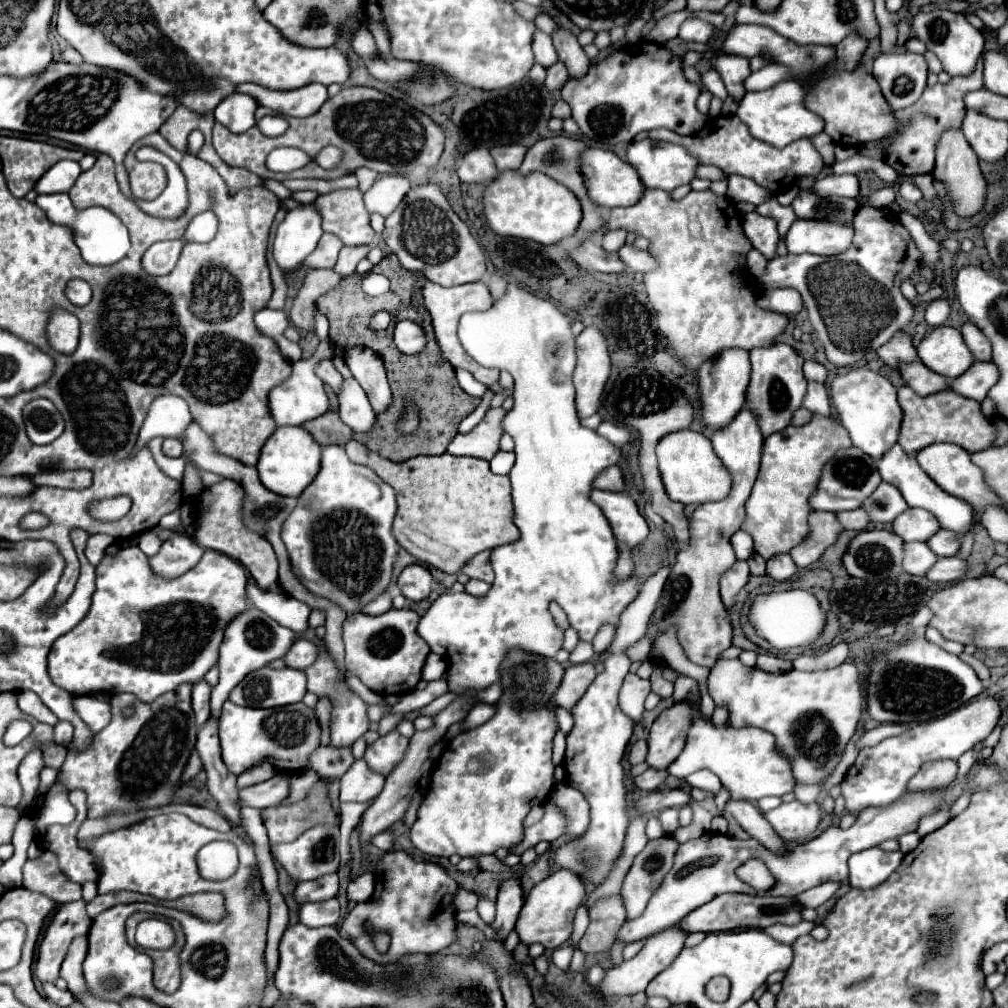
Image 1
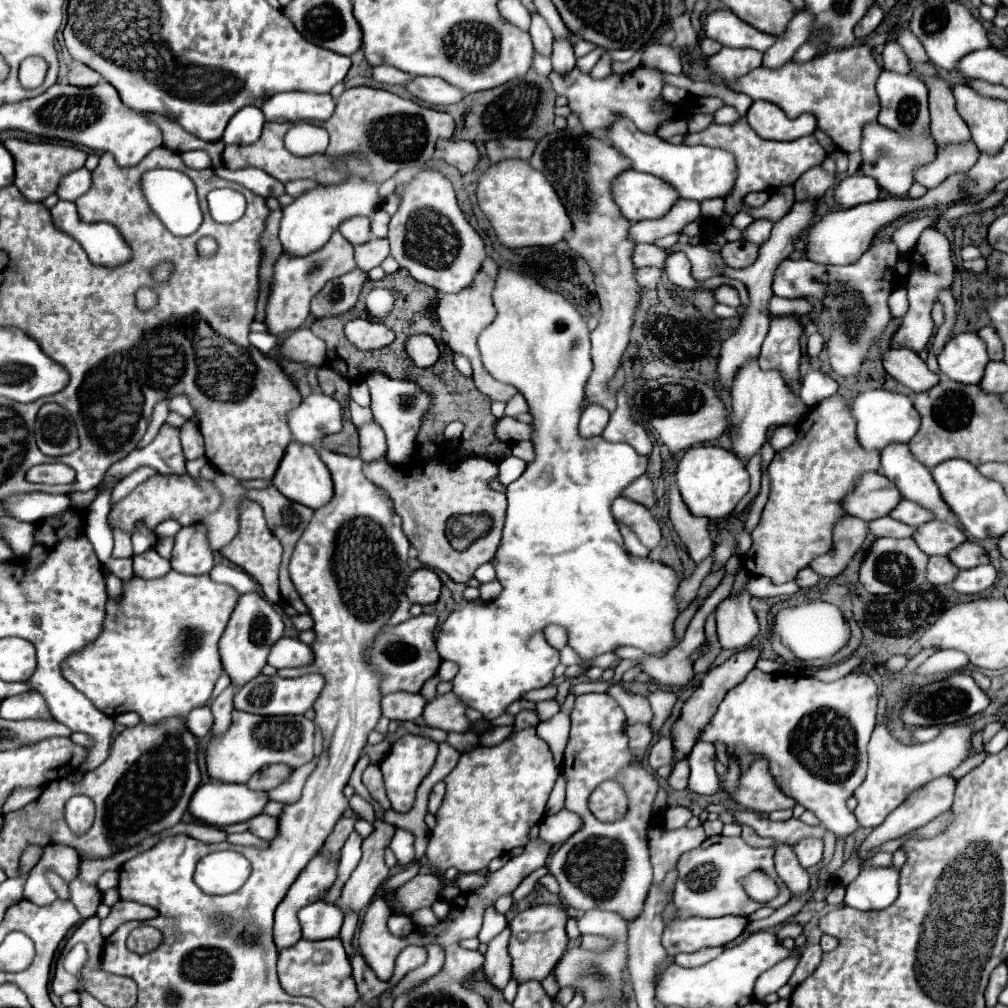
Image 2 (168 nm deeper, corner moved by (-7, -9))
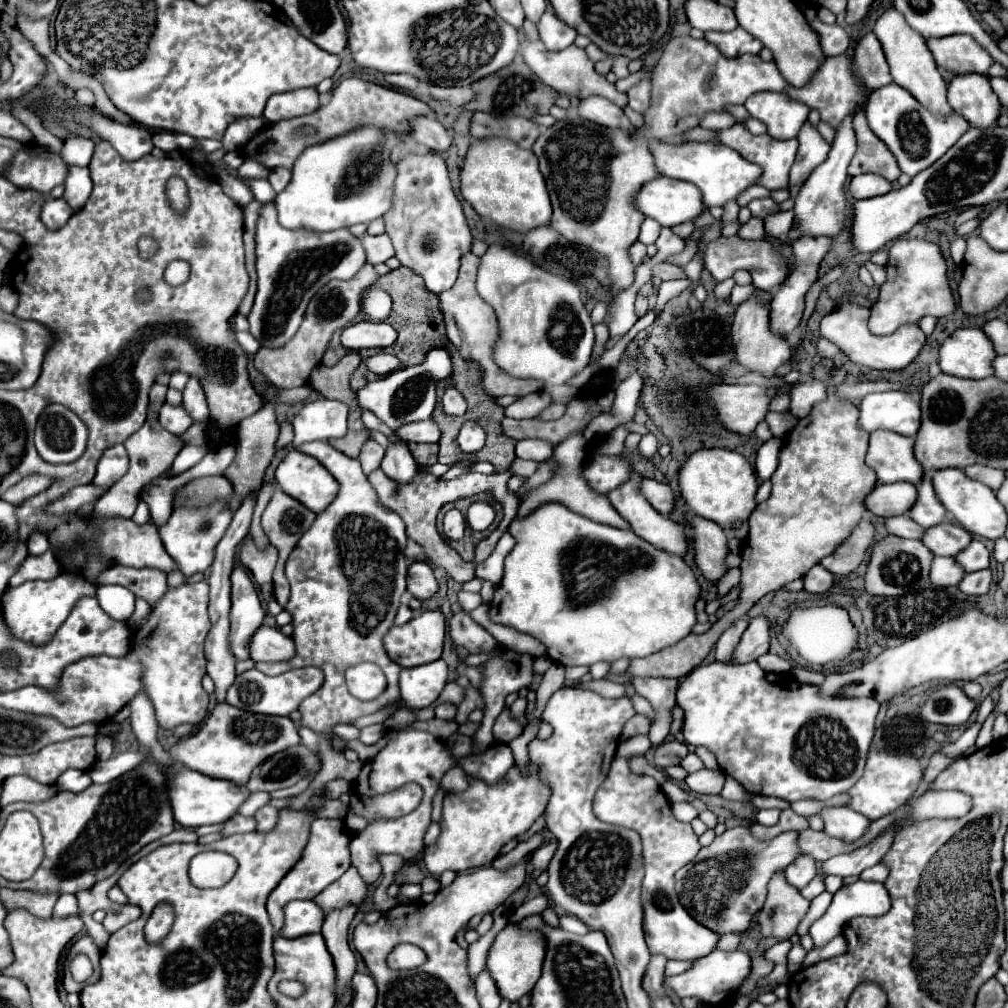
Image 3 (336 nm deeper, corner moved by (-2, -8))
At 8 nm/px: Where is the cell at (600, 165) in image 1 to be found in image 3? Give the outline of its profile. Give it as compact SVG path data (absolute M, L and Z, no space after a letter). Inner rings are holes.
M657 177L641 185L635 193L635 207L663 227L673 227L683 221L695 221L705 205L695 185L679 179Z

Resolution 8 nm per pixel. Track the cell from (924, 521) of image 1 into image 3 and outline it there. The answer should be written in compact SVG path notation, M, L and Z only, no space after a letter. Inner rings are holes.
M939 523L935 527L929 527L923 535L923 545L933 551L933 555L943 555L943 557L955 557L959 551L971 543L973 535L967 533L963 527L955 523Z

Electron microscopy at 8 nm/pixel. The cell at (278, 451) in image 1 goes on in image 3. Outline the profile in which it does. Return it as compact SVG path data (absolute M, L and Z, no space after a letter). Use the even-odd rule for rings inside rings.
M289 449L275 471L275 479L287 495L295 497L315 513L323 511L339 491L331 473L315 457L297 449Z

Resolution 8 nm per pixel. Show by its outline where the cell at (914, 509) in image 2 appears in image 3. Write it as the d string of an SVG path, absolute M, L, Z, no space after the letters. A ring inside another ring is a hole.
M925 477L921 487L919 487L919 497L917 497L915 505L907 511L907 515L915 523L919 523L921 527L927 529L927 527L933 527L945 519L945 515L941 517L941 511L943 511L943 507L941 507L941 501L937 499L937 495L933 491L931 479Z

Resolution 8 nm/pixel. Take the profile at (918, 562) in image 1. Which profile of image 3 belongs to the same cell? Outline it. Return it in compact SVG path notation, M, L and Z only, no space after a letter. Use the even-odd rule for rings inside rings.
M935 557L931 565L931 583L937 587L949 587L957 585L963 579L965 571L953 557Z

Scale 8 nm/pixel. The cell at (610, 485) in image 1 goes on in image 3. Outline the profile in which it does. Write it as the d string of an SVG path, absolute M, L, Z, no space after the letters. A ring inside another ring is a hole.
M643 477L641 485L639 485L639 491L653 505L655 511L659 511L661 515L671 513L671 509L673 509L673 491L667 483L659 483L655 479Z

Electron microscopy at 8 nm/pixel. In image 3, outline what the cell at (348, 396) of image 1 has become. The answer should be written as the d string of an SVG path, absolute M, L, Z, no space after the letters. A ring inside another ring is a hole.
M367 439L367 441L363 443L361 453L359 453L359 463L361 463L361 467L363 467L363 473L371 473L373 469L377 469L377 467L381 465L383 453L385 453L385 449L383 449L377 441Z

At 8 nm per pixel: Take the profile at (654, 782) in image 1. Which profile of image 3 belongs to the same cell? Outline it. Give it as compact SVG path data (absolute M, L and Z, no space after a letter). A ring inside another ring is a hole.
M687 753L687 757L679 763L687 773L693 773L693 771L697 771L697 769L703 769L703 763L701 763L701 759L695 755L695 753Z

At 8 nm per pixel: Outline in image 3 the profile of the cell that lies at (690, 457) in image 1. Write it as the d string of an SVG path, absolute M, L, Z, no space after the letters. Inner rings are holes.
M699 449L687 457L679 471L679 491L687 507L695 515L707 517L721 527L739 527L749 519L755 509L757 487L757 475L751 463L729 449Z

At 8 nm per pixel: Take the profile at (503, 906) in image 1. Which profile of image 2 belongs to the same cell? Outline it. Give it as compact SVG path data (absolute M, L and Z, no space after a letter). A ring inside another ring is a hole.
M504 930L502 934L498 934L490 944L488 950L484 954L486 962L482 966L484 978L490 986L494 986L496 990L504 990L508 980L510 980L510 958L508 958L508 938L510 938L510 930Z

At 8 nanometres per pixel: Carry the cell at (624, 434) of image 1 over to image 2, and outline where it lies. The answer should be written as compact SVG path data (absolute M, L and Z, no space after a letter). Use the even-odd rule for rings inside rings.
M620 390L616 400L618 400L618 408L610 416L610 422L608 422L608 426L606 426L602 436L606 440L612 440L612 442L618 442L618 440L626 442L632 448L636 448L638 454L648 456L652 452L652 440L650 440L646 428L632 418L628 394L624 390Z

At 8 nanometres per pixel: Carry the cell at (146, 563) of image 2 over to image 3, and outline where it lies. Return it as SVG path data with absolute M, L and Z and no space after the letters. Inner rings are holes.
M113 565L107 571L103 571L97 579L97 585L103 583L113 583L113 585L123 585L133 595L143 597L147 603L155 603L165 591L167 591L167 577L159 569L153 567L125 567L125 565Z

